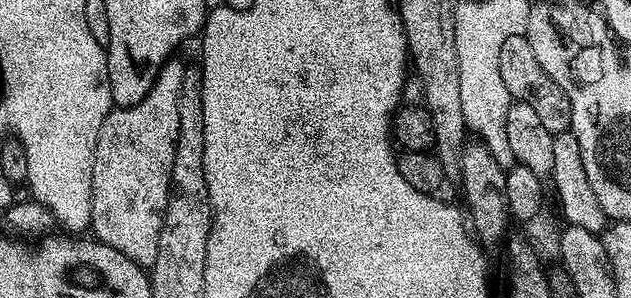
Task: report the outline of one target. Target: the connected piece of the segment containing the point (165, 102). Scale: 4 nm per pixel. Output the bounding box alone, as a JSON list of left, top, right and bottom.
[90,59,188,264]

